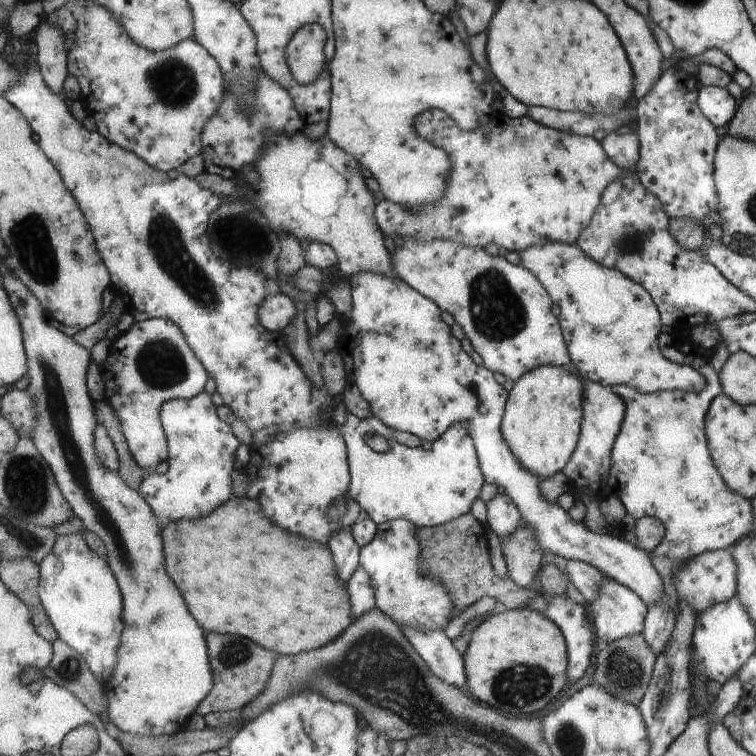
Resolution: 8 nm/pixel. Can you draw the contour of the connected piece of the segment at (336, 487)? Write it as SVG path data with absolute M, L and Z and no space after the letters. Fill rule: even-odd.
M332 426L332 430L308 430L308 427L301 427L301 428L300 428L300 429L296 429L296 430L295 430L295 431L292 431L292 432L289 432L289 433L284 433L284 434L281 434L281 435L280 435L280 434L278 434L278 435L277 435L277 436L276 436L276 438L275 438L275 439L274 439L274 441L273 441L273 442L271 442L271 443L269 443L269 444L268 444L268 445L266 445L266 446L260 446L260 447L259 447L259 446L255 446L255 445L254 445L254 446L253 446L253 453L252 453L252 460L251 460L251 461L250 461L250 464L249 464L249 466L248 466L248 468L246 468L246 472L245 472L245 474L246 474L246 475L247 475L247 476L248 476L248 477L249 477L249 488L248 488L248 494L246 494L246 496L248 496L248 497L250 497L250 498L253 498L253 499L254 499L254 500L260 500L260 502L262 502L262 506L264 506L264 510L266 510L266 514L268 514L268 516L270 516L270 518L272 518L272 520L276 520L276 522L278 522L278 524L280 524L280 526L284 526L284 528L288 528L288 530L292 530L292 532L294 532L294 534L302 534L302 536L306 536L306 538L310 538L310 540L316 540L316 541L318 541L318 542L321 542L321 543L329 543L329 542L330 542L330 541L331 541L331 540L332 540L332 538L334 538L334 536L335 536L335 534L336 534L336 533L337 533L337 532L338 532L338 531L339 531L339 530L340 530L340 529L343 529L343 528L344 528L344 527L349 527L349 526L350 526L350 525L352 525L352 526L354 526L354 524L356 524L356 522L358 522L358 520L360 520L360 514L362 514L362 508L363 508L363 506L362 506L362 505L361 505L361 504L360 504L360 503L359 503L359 502L356 502L356 501L353 501L353 500L352 500L352 499L346 499L346 498L347 498L347 495L348 495L348 494L349 494L349 492L350 492L350 489L351 489L351 484L352 484L352 481L353 481L353 474L352 474L352 471L351 471L351 467L350 467L350 458L349 458L349 446L348 446L348 443L347 443L347 440L346 440L346 438L345 438L345 436L344 436L344 435L343 435L343 431L342 431L342 430L341 430L341 429L340 429L340 427L337 427L337 426ZM262 498L264 498L264 500L262 500ZM345 499L346 499L346 500L345 500ZM344 500L345 500L345 508L346 508L346 509L347 509L347 511L346 511L346 512L345 512L345 514L346 514L346 516L344 516L344 518L342 518L342 520L338 520L338 521L333 521L333 518L332 518L332 517L331 517L331 510L332 510L332 508L333 508L333 507L334 507L334 506L336 506L336 503L338 503L338 502L340 502L340 501L344 501Z

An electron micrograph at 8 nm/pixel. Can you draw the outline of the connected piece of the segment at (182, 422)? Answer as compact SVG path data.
M206 392L192 400L178 400L163 404L163 423L170 442L169 472L154 474L140 485L139 490L152 505L159 519L197 521L211 515L234 495L234 470L240 440L234 434Z

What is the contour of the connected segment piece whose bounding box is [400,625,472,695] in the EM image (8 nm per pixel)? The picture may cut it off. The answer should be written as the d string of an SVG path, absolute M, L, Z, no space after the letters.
M400 626L409 636L416 650L419 650L431 669L443 678L444 682L451 683L452 686L457 686L472 695L465 655L447 635L446 630L425 633L413 627Z

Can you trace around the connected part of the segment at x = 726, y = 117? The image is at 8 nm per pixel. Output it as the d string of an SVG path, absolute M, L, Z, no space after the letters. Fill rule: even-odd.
M701 86L697 105L702 114L716 127L726 126L736 112L737 99L727 89L717 86Z

